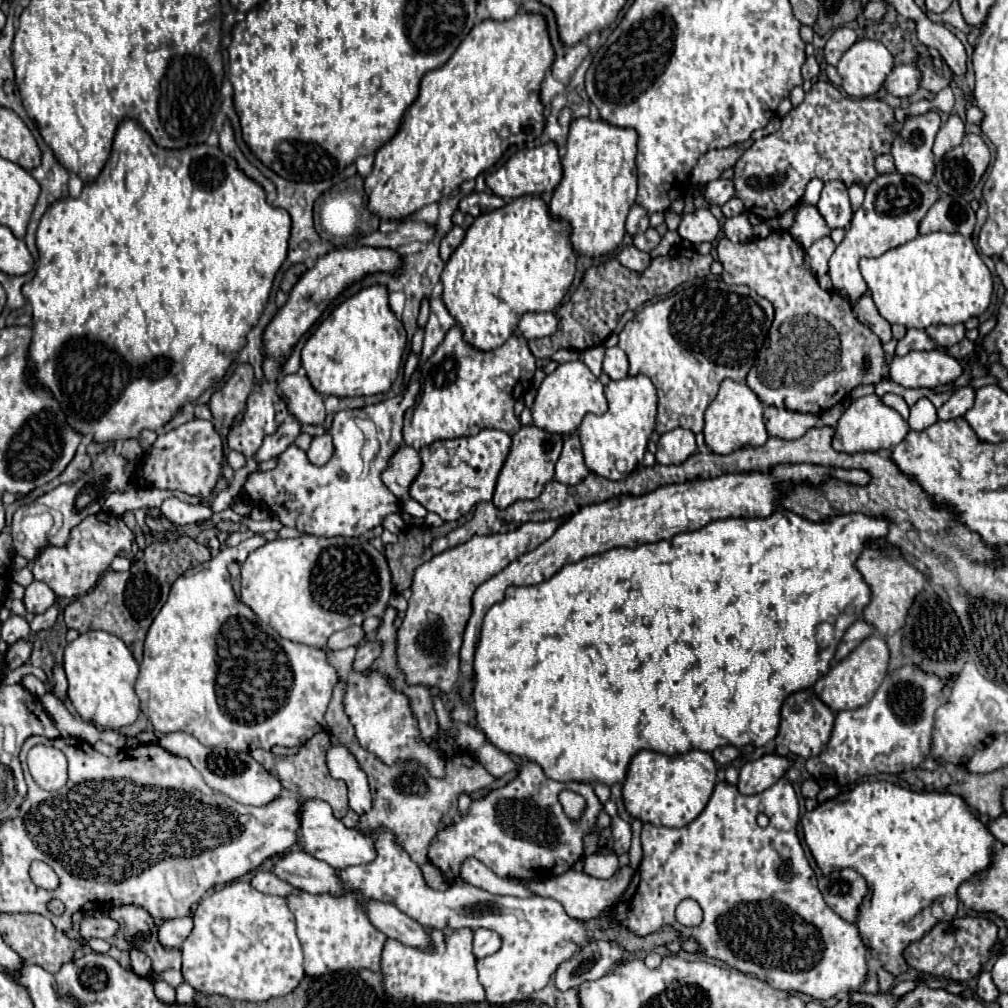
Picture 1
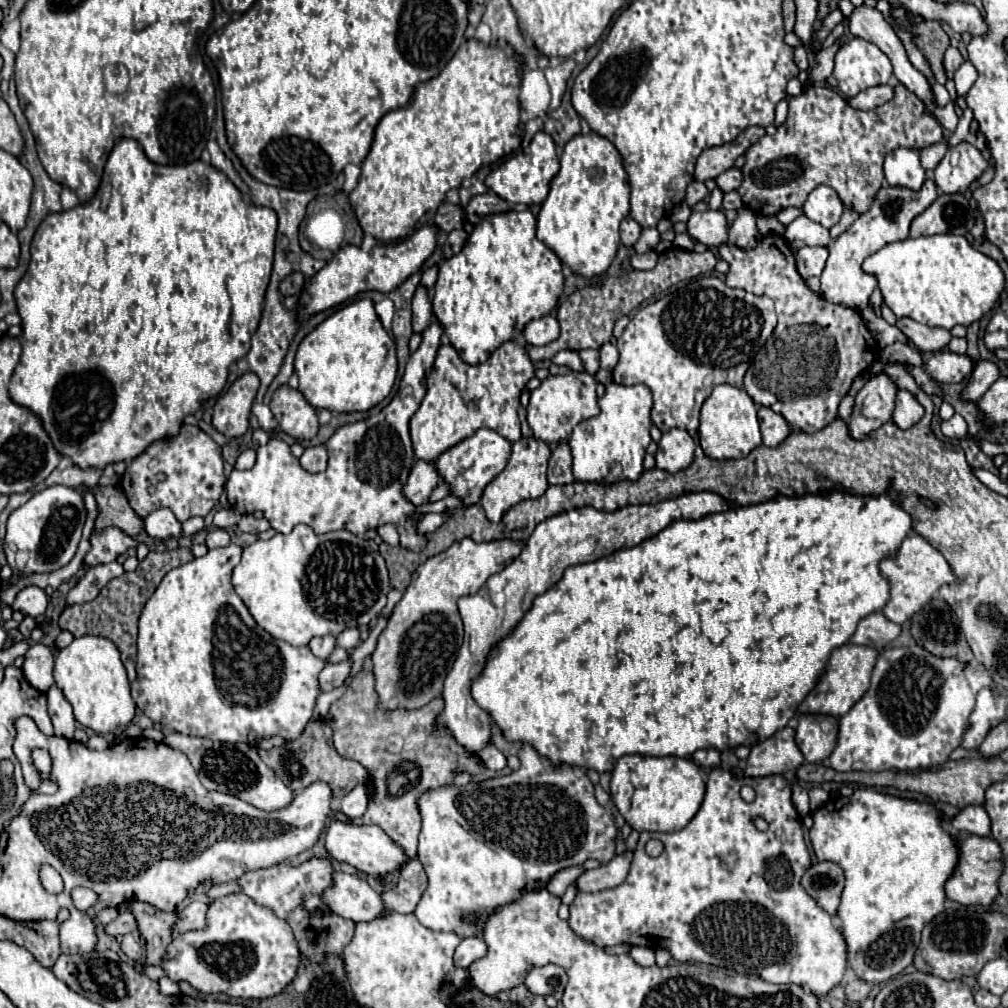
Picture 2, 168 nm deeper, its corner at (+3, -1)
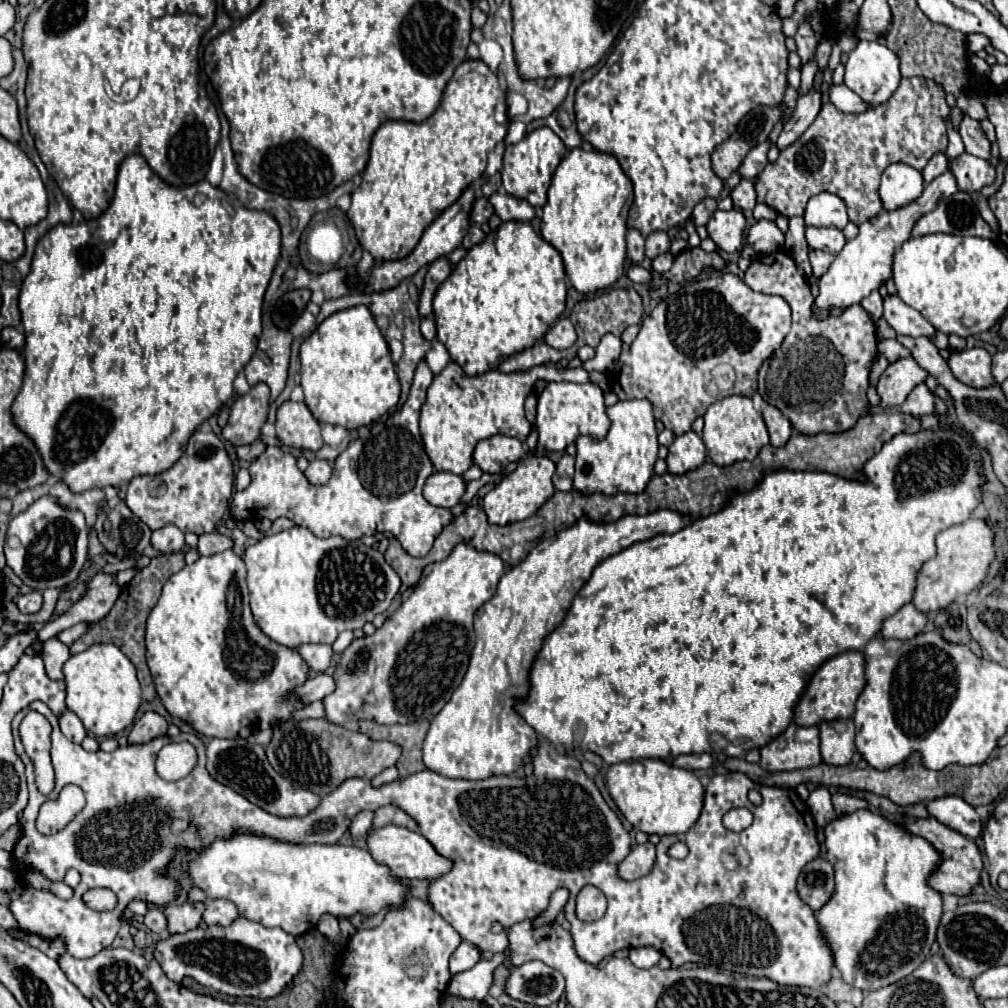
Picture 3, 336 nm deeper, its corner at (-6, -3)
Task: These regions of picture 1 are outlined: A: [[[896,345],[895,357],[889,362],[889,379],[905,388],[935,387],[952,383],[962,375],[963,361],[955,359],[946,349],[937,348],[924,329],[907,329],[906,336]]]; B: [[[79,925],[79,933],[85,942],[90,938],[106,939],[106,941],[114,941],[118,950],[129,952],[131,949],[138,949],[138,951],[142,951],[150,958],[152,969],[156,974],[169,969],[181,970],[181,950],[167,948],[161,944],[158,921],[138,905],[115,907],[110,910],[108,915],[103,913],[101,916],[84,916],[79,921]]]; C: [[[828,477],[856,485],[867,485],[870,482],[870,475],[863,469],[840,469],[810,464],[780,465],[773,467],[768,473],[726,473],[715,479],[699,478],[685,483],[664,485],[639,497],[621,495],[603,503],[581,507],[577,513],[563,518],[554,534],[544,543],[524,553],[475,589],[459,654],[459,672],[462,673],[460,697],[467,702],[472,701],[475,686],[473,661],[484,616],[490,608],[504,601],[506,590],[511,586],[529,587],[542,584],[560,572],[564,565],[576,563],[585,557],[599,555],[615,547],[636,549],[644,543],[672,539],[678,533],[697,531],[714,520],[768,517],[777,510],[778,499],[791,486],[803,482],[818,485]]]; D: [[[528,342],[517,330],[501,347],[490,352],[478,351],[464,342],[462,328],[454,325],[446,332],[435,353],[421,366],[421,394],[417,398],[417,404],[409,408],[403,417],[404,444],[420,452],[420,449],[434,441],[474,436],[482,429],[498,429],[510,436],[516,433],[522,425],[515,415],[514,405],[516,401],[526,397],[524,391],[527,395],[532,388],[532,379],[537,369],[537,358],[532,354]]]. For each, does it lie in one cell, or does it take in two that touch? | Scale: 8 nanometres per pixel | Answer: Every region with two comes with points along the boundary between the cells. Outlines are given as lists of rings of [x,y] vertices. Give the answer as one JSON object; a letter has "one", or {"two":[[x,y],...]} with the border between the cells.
{"A":{"two":[[937,348],[912,350],[906,354],[896,356]]},"B":{"two":[[107,915],[118,924],[114,940]]},"C":"one","D":"one"}

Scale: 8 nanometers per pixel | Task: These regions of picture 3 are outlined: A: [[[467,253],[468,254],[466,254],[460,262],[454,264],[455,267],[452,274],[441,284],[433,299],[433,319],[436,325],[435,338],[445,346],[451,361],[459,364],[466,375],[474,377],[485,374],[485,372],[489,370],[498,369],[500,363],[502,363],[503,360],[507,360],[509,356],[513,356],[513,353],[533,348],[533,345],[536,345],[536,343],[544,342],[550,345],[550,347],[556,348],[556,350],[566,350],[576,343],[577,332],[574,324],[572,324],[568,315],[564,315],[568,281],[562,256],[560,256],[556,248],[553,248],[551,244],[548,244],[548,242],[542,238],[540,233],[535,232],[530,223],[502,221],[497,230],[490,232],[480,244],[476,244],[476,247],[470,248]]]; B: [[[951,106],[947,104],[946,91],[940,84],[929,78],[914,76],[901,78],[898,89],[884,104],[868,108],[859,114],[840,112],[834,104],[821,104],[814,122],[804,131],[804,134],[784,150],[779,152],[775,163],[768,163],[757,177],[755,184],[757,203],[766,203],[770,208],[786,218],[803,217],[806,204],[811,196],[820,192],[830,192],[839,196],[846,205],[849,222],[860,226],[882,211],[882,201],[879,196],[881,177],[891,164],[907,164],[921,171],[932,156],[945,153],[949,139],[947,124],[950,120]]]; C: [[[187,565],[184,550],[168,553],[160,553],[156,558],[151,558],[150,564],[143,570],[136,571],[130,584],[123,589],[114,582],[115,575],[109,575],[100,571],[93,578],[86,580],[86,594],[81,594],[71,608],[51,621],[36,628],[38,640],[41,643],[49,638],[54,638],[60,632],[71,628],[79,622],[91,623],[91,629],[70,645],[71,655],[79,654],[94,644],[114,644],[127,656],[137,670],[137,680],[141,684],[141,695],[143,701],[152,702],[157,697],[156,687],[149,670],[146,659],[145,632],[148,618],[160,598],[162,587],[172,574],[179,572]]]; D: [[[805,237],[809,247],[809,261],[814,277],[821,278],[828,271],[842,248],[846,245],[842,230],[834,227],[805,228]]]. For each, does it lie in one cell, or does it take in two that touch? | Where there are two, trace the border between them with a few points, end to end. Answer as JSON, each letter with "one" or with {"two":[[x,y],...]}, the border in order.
{"A":{"two":[[564,315],[547,330],[542,338],[543,341]]},"B":"one","C":{"two":[[121,589],[119,596],[109,611],[103,617],[91,623]]},"D":{"two":[[809,249],[829,251],[835,256]]}}

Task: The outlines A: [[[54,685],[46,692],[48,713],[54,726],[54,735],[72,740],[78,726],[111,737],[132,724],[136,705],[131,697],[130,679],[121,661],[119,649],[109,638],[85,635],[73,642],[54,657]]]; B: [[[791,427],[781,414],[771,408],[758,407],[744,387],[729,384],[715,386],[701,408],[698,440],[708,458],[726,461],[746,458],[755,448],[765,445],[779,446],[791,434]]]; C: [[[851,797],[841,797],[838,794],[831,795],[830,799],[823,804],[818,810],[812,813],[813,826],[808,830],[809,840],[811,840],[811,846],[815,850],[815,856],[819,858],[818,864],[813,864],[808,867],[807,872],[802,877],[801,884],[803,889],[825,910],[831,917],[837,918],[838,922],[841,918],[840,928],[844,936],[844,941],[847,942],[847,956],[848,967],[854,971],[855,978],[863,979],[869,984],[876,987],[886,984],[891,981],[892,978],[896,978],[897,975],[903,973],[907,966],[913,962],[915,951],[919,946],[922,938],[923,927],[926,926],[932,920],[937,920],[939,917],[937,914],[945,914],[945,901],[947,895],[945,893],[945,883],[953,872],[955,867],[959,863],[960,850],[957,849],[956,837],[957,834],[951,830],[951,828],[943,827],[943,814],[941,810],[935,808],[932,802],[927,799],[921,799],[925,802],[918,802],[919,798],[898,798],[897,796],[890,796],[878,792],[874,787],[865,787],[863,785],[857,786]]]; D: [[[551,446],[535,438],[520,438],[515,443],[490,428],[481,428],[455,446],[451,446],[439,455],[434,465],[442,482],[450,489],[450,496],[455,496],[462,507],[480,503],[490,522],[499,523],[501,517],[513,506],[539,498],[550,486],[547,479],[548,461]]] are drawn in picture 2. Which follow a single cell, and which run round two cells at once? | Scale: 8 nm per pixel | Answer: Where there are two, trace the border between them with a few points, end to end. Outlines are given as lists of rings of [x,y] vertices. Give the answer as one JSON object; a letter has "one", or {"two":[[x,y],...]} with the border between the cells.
{"A":{"two":[[54,685],[61,690],[72,708],[76,721]]},"B":{"two":[[758,407],[757,421],[762,444]]},"C":{"two":[[819,862],[833,861],[844,874],[843,889],[836,909],[836,917]]},"D":{"two":[[512,443],[511,452],[504,467],[484,487],[480,496],[480,502]]}}

